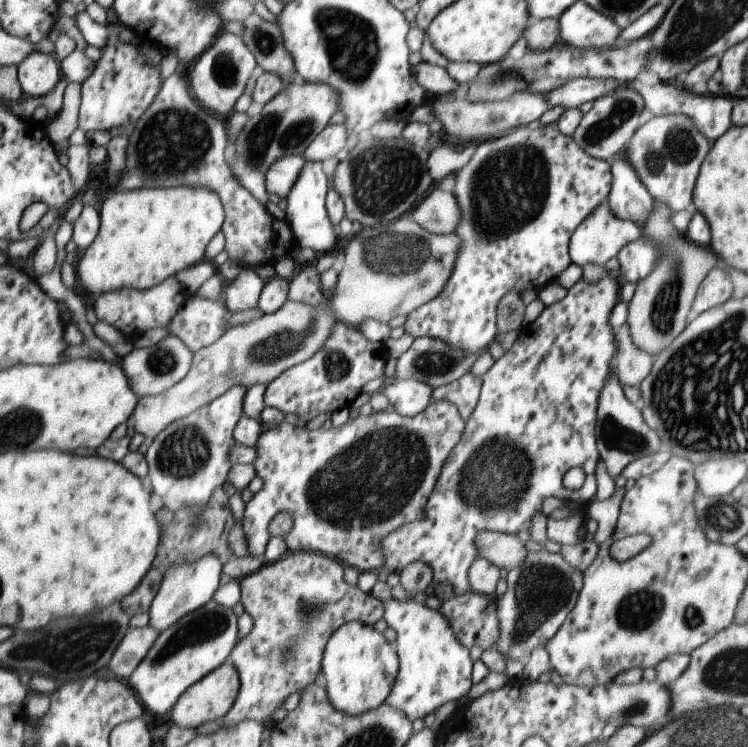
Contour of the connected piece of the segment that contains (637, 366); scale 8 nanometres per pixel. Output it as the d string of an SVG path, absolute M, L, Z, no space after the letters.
M626 323L621 324L614 333L617 346L614 373L617 380L621 387L639 387L651 370L653 356L633 344Z

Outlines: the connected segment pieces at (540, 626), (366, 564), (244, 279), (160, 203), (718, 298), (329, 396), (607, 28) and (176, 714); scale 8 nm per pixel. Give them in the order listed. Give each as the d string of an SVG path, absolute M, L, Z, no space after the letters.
M544 549L527 552L517 568L507 571L506 590L495 597L499 636L491 650L524 665L531 652L539 646L543 647L557 632L565 616L573 608L582 584L582 571L567 564L560 553Z
M431 400L425 407L425 410L422 410L419 414L412 417L397 414L394 410L383 409L377 412L373 411L368 416L357 415L355 419L348 419L338 428L331 426L327 429L318 428L317 430L307 430L305 432L305 427L301 426L301 424L295 428L295 425L287 424L283 420L272 428L263 428L261 434L259 434L259 438L257 438L257 442L253 444L255 458L251 462L255 467L255 476L262 480L262 487L253 493L251 499L244 504L245 510L243 511L243 518L241 518L241 530L243 530L245 544L247 544L247 552L252 557L263 555L267 541L270 539L267 529L269 522L275 514L283 512L290 515L292 520L292 528L285 536L282 536L283 542L285 542L285 548L287 548L289 553L313 551L328 555L344 566L356 568L360 573L365 572L365 570L379 572L386 564L385 554L381 554L381 550L379 550L379 540L383 540L389 532L393 532L401 524L415 522L415 520L421 520L423 518L425 503L433 490L435 482L437 482L437 476L441 472L441 466L443 466L443 462L445 462L451 448L463 436L464 425L465 421L456 406L453 406L449 401Z
M243 269L236 279L223 289L227 308L233 314L255 308L263 284L261 278L252 269Z
M201 186L115 191L104 197L100 215L99 236L77 264L79 283L97 296L125 288L151 290L178 272L207 260L205 250L222 232L226 219L221 196Z
M719 266L709 270L703 284L696 290L695 300L692 302L688 320L694 319L707 309L723 304L731 296L731 280L729 274L723 272Z
M340 325L338 331L329 334L328 340L312 357L285 370L264 390L264 406L275 408L285 414L295 414L301 424L322 415L348 408L357 398L363 384L376 378L383 380L383 358L377 346L385 346L381 340L375 344L367 340L358 329Z
M583 1L569 6L557 24L560 42L581 50L609 48L619 34L619 26L612 19Z
M230 659L225 661L223 666L189 687L189 690L185 692L172 710L173 723L177 723L181 728L195 729L207 722L224 718L236 704L237 688L239 688L237 667Z

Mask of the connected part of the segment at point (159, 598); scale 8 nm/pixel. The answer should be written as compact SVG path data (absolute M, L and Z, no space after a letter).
M207 554L205 558L193 562L173 564L167 570L167 574L161 582L161 588L159 588L159 592L149 609L149 624L162 633L190 612L211 602L214 599L215 592L219 590L221 576L224 573L223 567L224 564L217 554Z

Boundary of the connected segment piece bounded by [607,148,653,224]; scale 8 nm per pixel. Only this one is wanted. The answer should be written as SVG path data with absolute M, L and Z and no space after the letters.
M623 149L608 161L612 171L612 186L607 202L615 218L639 224L647 220L653 208L653 197L649 196L631 164L625 160Z

